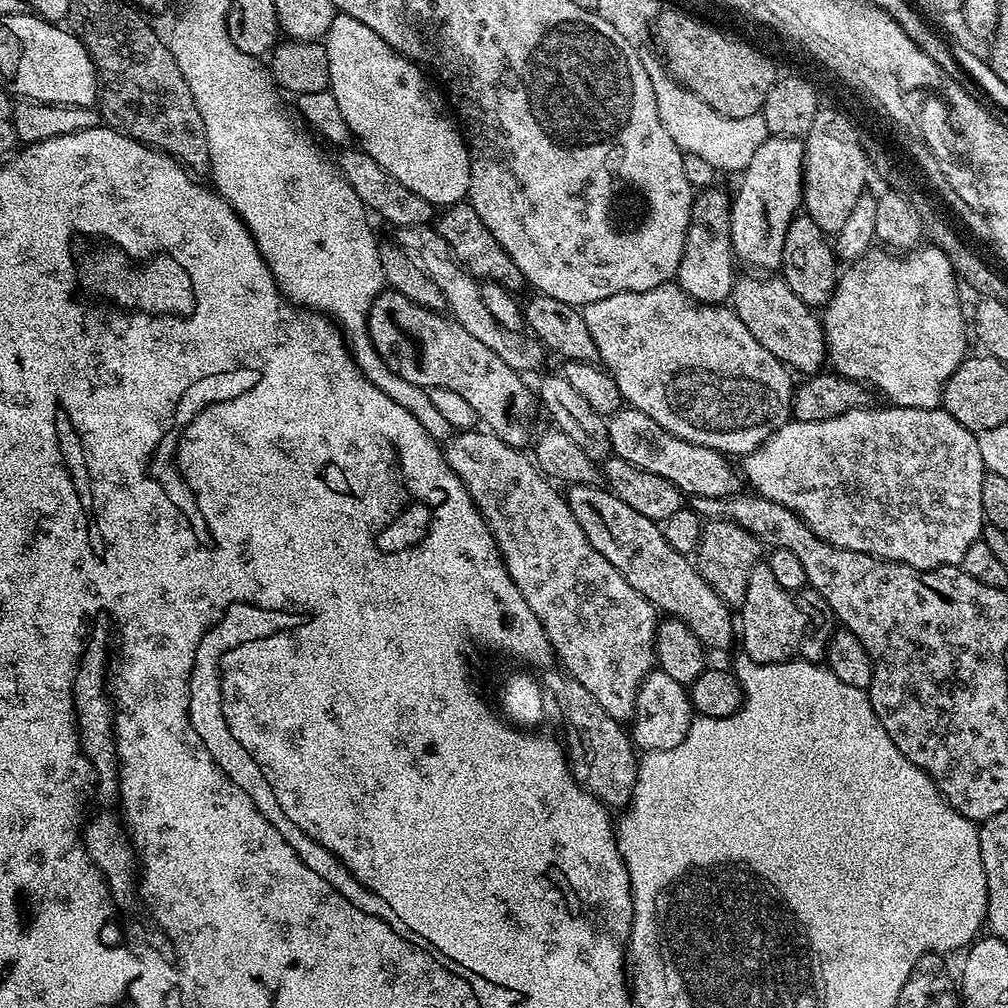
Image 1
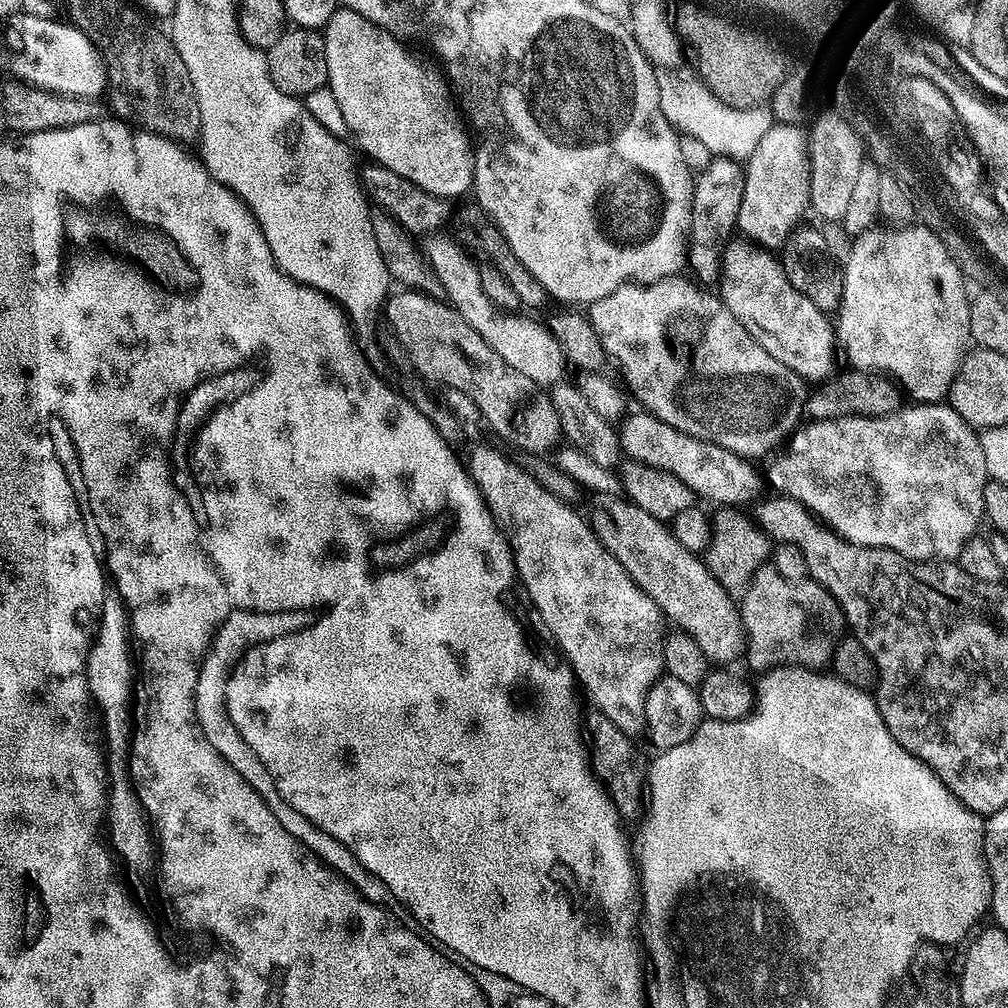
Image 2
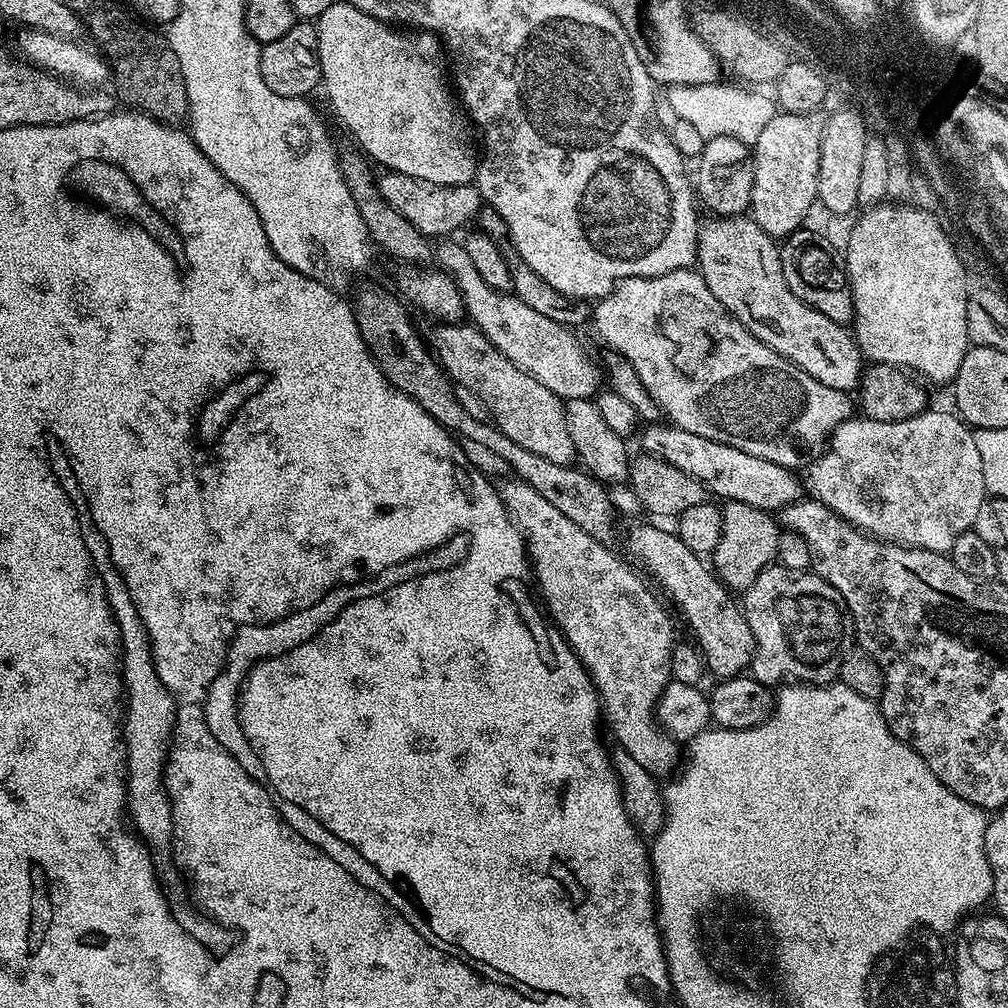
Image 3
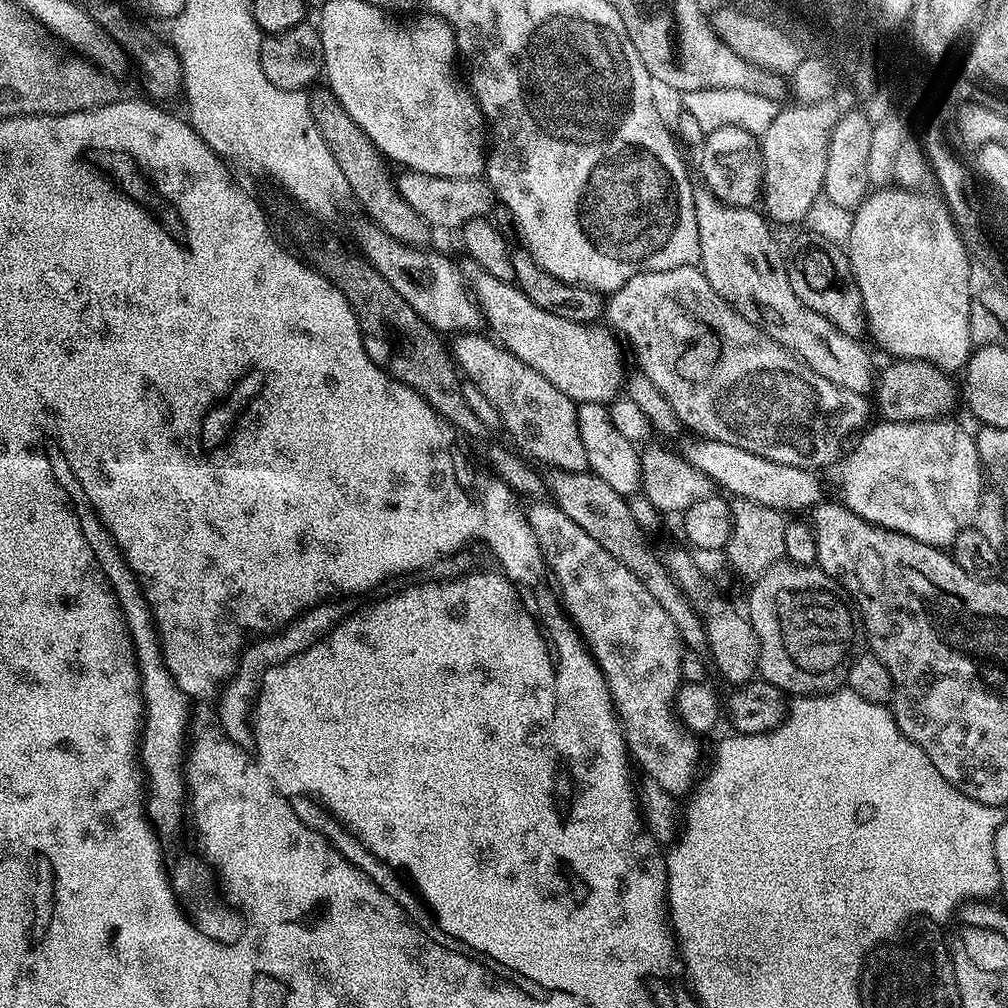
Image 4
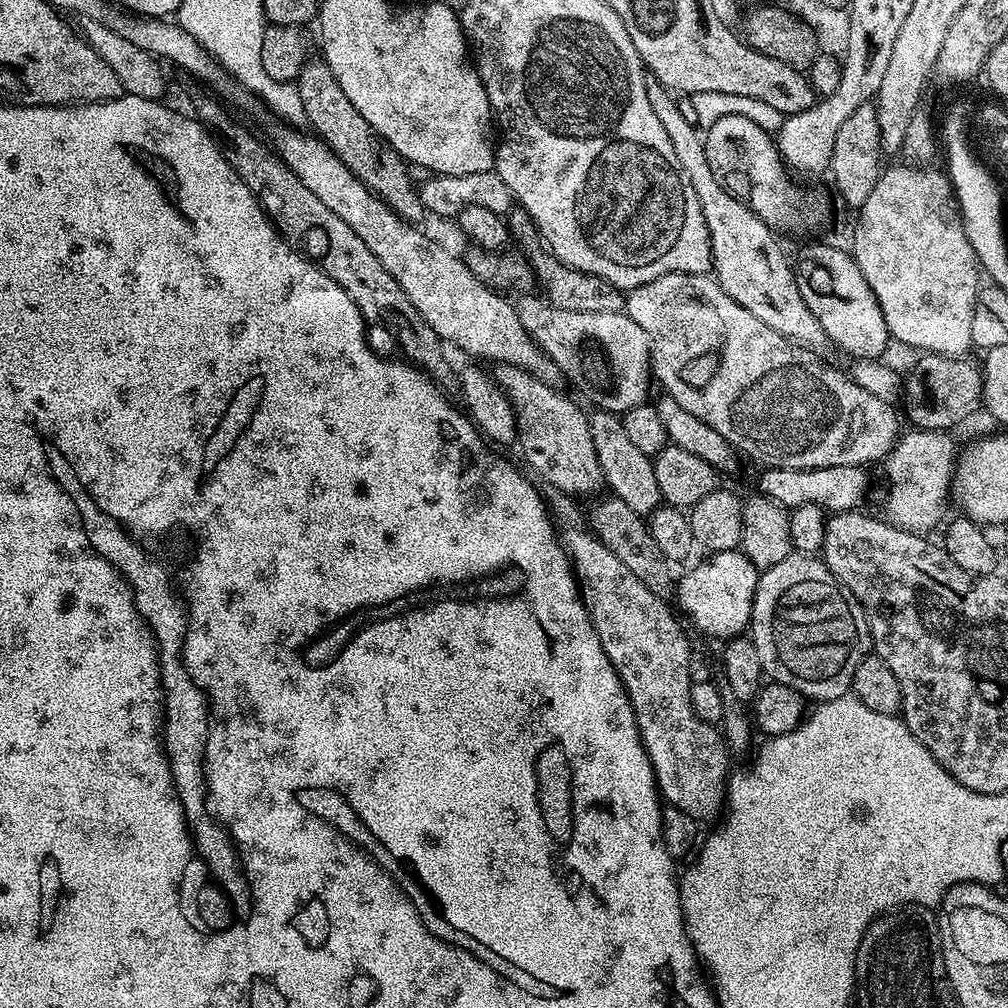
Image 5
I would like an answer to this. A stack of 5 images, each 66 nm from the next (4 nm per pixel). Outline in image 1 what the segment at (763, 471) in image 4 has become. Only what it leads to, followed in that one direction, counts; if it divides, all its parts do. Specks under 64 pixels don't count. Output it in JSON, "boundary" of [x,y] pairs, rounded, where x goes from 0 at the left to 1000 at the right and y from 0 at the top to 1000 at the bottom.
{"boundary":[[[626,403],[616,404],[615,408],[602,414],[602,418],[606,451],[625,458],[625,462],[633,462],[633,466],[645,466],[645,470],[661,474],[680,493],[699,492],[719,496],[721,492],[735,487],[735,469],[726,465],[727,457],[719,449],[673,435],[665,431],[665,427],[653,423],[645,411],[637,411],[637,407]]]}

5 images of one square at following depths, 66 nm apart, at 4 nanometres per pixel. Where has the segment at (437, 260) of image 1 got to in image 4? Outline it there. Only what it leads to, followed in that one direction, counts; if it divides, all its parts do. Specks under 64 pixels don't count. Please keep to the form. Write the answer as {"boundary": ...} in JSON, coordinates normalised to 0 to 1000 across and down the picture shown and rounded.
{"boundary":[[[470,261],[463,265],[463,281],[476,303],[479,316],[488,324],[491,336],[518,355],[522,363],[534,367],[542,379],[550,379],[550,383],[570,397],[572,402],[606,402],[620,388],[619,349],[615,346],[612,330],[606,324],[595,319],[562,319],[562,315],[554,315],[554,312],[545,312],[538,308],[538,304],[530,304],[530,300],[526,300],[511,281],[490,276],[490,272],[482,272]]]}

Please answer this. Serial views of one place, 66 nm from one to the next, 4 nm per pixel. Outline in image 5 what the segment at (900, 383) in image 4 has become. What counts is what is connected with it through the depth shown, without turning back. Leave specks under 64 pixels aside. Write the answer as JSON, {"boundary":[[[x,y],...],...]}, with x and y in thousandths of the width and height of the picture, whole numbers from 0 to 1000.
{"boundary":[[[917,351],[912,354],[914,357],[910,359],[909,362],[906,363],[905,366],[902,367],[901,373],[900,369],[899,372],[896,374],[895,377],[895,401],[897,397],[897,409],[896,412],[899,414],[901,412],[901,417],[903,420],[902,422],[908,423],[909,425],[918,425],[919,427],[927,427],[928,429],[940,429],[944,427],[944,424],[947,421],[952,421],[955,419],[956,416],[959,415],[960,412],[963,411],[967,405],[971,406],[974,401],[974,383],[976,382],[976,370],[974,368],[973,362],[971,360],[968,361],[964,357],[960,357],[961,355],[957,355],[956,353],[931,353],[928,351]]]}

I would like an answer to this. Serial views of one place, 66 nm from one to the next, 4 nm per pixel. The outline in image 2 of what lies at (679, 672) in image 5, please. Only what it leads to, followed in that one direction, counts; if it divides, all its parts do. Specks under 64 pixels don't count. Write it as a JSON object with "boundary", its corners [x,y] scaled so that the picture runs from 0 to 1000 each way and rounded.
{"boundary":[[[472,444],[468,448],[468,453],[463,453],[462,463],[464,469],[468,471],[468,477],[476,483],[476,488],[480,491],[480,497],[483,498],[484,504],[488,508],[488,513],[491,514],[493,520],[496,521],[503,531],[504,538],[508,542],[508,552],[512,555],[512,569],[515,578],[518,580],[537,620],[542,624],[542,627],[544,623],[545,629],[552,634],[550,636],[551,642],[555,644],[567,663],[578,689],[580,691],[583,689],[587,693],[586,701],[601,712],[605,712],[605,716],[609,716],[609,720],[613,720],[613,724],[617,724],[617,728],[628,732],[634,731],[634,726],[636,729],[640,725],[641,688],[647,684],[649,677],[660,670],[659,637],[661,626],[659,627],[659,623],[661,624],[661,616],[659,610],[655,608],[655,603],[627,576],[625,569],[621,569],[621,565],[617,565],[613,554],[609,554],[609,550],[605,550],[605,546],[601,546],[601,542],[597,542],[597,538],[589,530],[586,519],[580,513],[578,516],[567,505],[570,503],[566,499],[558,497],[550,490],[546,490],[546,486],[542,486],[537,482],[525,468],[516,463],[511,455],[503,456],[492,444]]]}

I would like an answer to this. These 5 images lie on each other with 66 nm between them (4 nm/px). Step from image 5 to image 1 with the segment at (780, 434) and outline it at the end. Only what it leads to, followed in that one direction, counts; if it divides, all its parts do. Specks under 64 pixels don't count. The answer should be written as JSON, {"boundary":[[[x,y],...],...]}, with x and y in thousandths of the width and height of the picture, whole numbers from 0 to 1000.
{"boundary":[[[664,280],[640,290],[605,292],[605,296],[578,303],[577,309],[581,323],[585,323],[585,335],[593,343],[594,360],[613,379],[619,401],[645,411],[665,431],[726,454],[737,454],[786,417],[787,370],[740,327],[725,305],[695,302],[681,293],[674,282]]]}

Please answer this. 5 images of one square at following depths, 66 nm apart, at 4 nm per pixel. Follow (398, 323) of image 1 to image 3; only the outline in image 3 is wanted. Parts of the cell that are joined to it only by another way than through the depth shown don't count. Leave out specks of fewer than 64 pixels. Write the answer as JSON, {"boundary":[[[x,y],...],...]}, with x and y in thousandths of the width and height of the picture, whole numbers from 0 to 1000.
{"boundary":[[[437,319],[423,329],[423,340],[429,346],[448,380],[470,387],[482,403],[487,420],[510,435],[514,442],[522,442],[529,450],[536,450],[546,458],[567,460],[572,455],[569,435],[565,435],[565,423],[562,421],[561,398],[551,393],[534,375],[522,371],[506,355],[497,351],[476,326],[464,319]]]}

